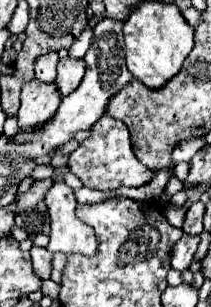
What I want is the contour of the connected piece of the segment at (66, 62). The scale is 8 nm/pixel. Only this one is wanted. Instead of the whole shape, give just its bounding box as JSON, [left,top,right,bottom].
[54,56,86,96]

